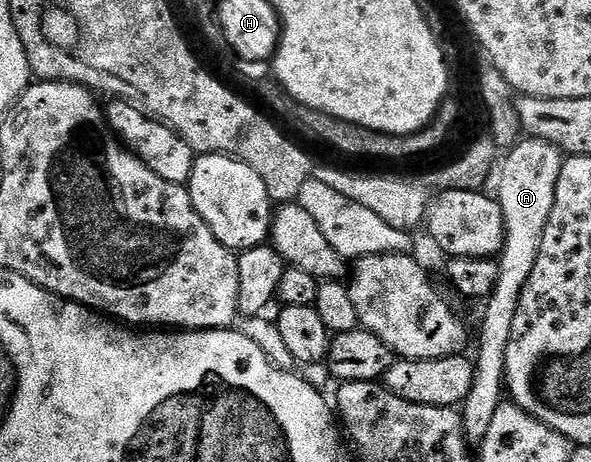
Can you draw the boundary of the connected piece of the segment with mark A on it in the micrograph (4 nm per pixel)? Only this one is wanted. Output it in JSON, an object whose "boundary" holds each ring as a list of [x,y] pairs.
{"boundary":[[[521,139],[515,148],[503,157],[500,174],[500,209],[504,219],[504,245],[496,264],[496,285],[489,294],[484,308],[484,321],[480,324],[480,353],[474,356],[475,376],[468,397],[462,403],[464,434],[467,443],[479,446],[493,421],[494,412],[506,396],[504,363],[506,348],[512,336],[514,314],[522,298],[530,274],[534,274],[534,262],[538,262],[538,250],[546,234],[546,222],[550,222],[550,210],[554,210],[554,194],[558,186],[558,174],[562,170],[565,153],[545,140]]]}

